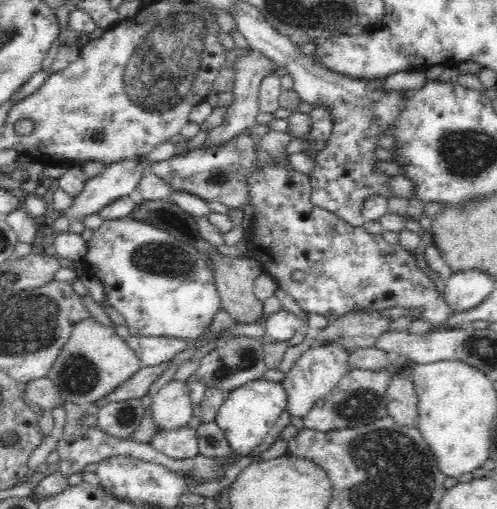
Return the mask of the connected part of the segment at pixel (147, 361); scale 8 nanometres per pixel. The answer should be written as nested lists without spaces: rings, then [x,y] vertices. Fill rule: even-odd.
[[[130,334],[125,339],[130,349],[133,349],[143,366],[155,366],[167,363],[177,353],[188,347],[188,339],[178,339],[177,337],[136,337]]]

